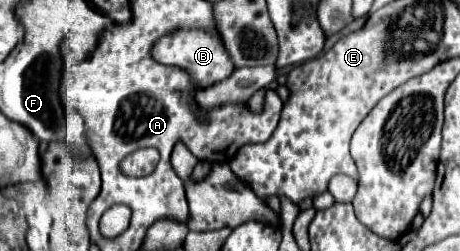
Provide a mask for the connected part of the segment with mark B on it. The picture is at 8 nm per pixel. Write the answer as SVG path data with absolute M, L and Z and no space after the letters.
M179 28L179 30L173 30L173 34L165 34L161 36L153 48L151 48L151 56L153 60L157 60L159 64L167 64L167 66L177 66L181 70L185 70L195 86L199 90L205 90L225 78L229 78L235 70L235 64L223 44L223 40L213 32L209 30L195 30L195 28Z

